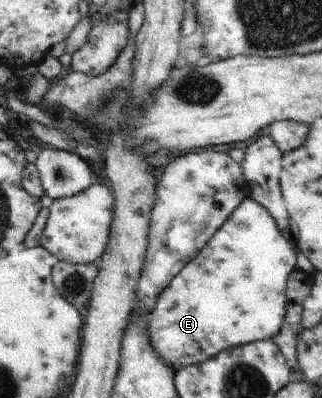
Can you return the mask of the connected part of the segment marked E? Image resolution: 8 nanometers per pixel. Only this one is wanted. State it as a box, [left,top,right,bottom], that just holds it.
[148,196,298,369]

